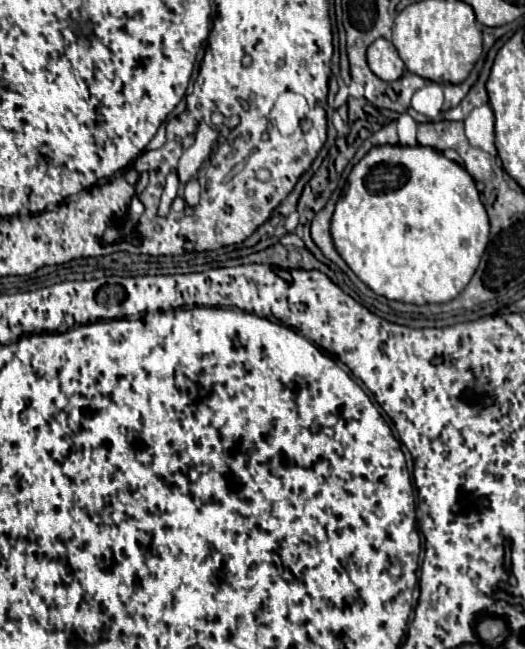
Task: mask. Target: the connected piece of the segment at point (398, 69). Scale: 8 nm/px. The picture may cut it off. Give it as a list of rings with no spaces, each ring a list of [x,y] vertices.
[[[377,39],[367,49],[369,69],[383,81],[395,81],[403,75],[405,65],[397,55],[397,49],[387,39]]]

